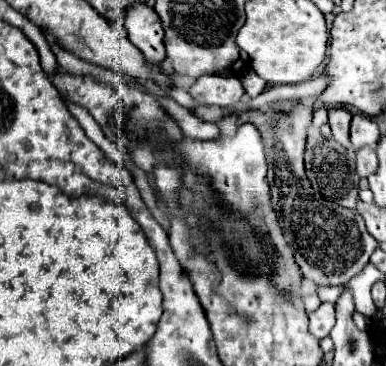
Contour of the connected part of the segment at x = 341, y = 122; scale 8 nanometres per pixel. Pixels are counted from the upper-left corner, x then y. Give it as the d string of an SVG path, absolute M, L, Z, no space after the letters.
M328 107L328 123L332 127L332 135L338 143L342 143L344 147L350 147L350 141L348 141L348 127L350 127L350 119L352 119L352 113L344 107Z

